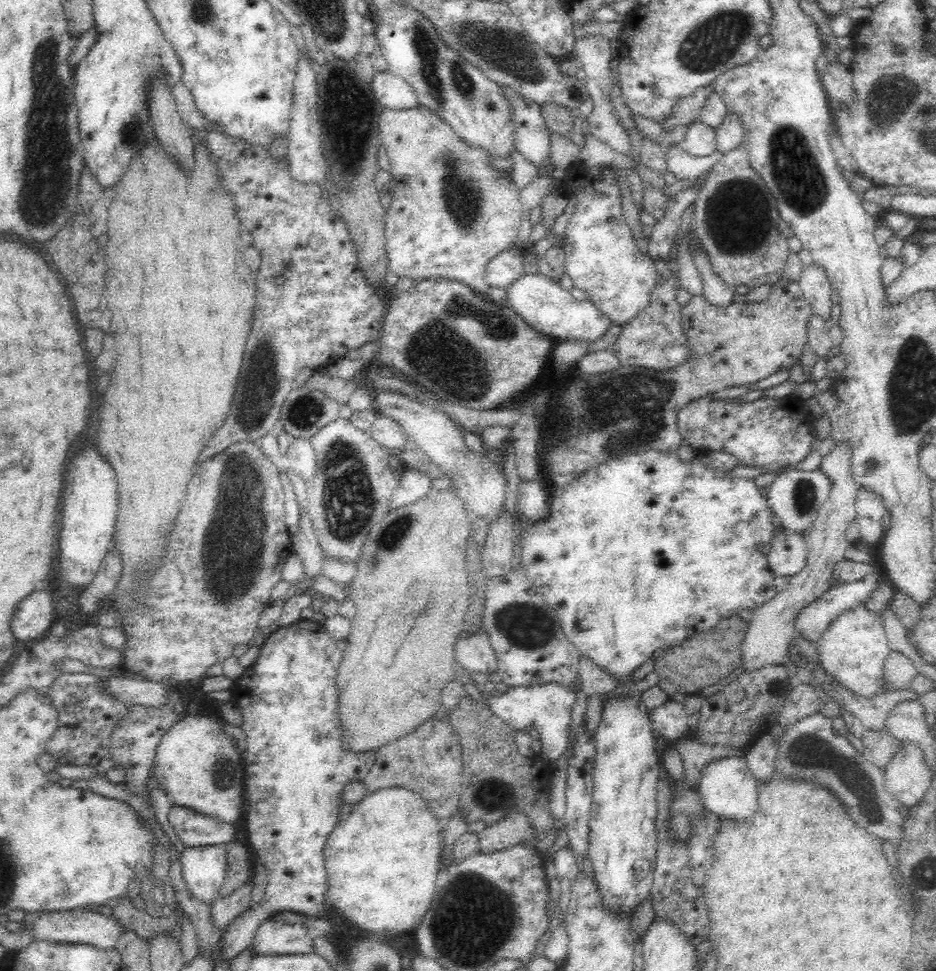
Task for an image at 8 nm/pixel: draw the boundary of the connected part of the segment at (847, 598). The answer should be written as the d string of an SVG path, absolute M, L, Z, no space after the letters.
M872 574L860 582L840 583L840 586L828 589L818 600L798 613L795 631L804 638L817 642L836 616L840 616L844 610L856 604L863 604L875 590L878 582L879 575Z

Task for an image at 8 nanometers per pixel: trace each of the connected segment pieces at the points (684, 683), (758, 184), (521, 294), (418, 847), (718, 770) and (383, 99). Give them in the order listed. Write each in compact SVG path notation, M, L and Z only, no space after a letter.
M734 615L730 619L722 619L714 629L686 639L680 646L662 649L655 662L654 672L658 674L657 685L668 696L675 694L699 694L700 690L717 684L735 669L742 667L741 642L744 640L749 623Z
M740 145L718 160L706 174L705 182L698 188L694 205L689 228L693 228L696 237L707 251L714 274L730 287L745 284L751 289L762 284L772 285L780 280L792 250L788 239L782 238L777 231L781 222L777 200L762 177L752 169L746 147Z
M524 272L505 289L505 305L518 314L532 328L547 336L566 340L596 342L610 328L608 319L590 301L576 300L572 293L560 285L560 281L545 274Z
M403 787L378 790L378 792L367 795L360 802L349 807L345 816L337 824L337 827L330 833L323 850L328 883L327 898L332 908L336 906L336 910L338 910L344 920L348 920L349 923L356 924L357 928L368 930L368 932L406 932L414 930L421 923L422 916L431 907L432 896L436 892L436 876L438 876L438 870L441 867L441 854L443 853L442 823L441 820L432 814L424 799L408 788Z
M722 756L714 758L702 768L697 790L708 813L728 818L733 823L738 819L750 820L754 816L758 806L758 784L759 781L752 776L744 757Z
M377 72L371 87L378 103L385 109L402 111L420 106L414 89L400 76Z

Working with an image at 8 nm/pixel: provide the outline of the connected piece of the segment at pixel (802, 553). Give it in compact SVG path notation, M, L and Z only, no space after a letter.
M780 530L771 544L768 563L778 579L787 580L796 576L808 564L808 545L802 535Z

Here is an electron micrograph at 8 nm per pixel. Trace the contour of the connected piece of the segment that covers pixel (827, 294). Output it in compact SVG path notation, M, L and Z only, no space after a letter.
M812 262L802 271L800 277L801 291L806 300L811 304L814 313L822 317L826 322L831 320L830 308L834 290L825 268Z

